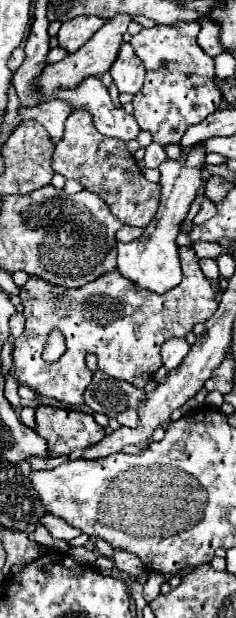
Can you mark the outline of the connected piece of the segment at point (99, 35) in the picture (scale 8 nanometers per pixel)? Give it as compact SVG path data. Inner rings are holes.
M114 16L106 20L104 26L78 52L68 54L64 60L56 64L48 64L46 76L42 76L42 88L46 88L46 100L54 98L54 88L72 88L72 84L80 84L86 76L102 76L104 72L108 72L118 56L122 36L126 34L126 28L130 22L132 22L132 16Z

